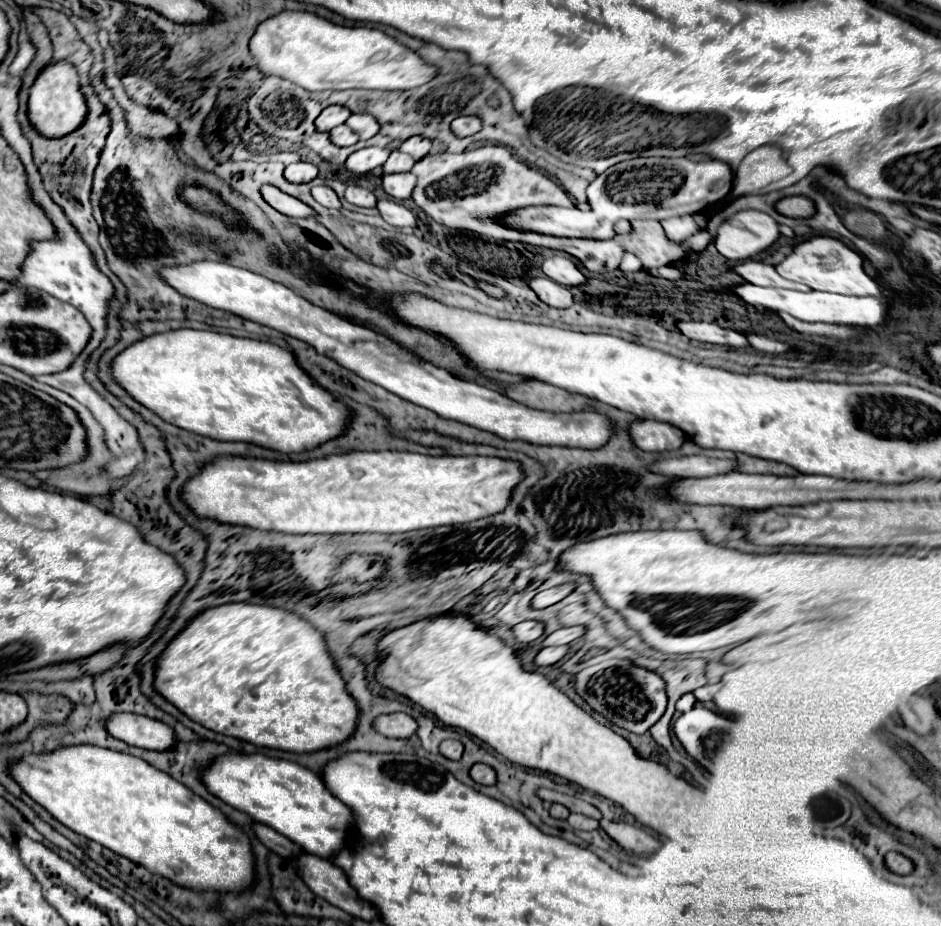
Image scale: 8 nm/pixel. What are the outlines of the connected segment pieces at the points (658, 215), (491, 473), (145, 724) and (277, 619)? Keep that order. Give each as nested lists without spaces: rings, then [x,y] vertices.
[[[636,157],[630,161],[622,161],[602,175],[598,175],[588,187],[588,203],[594,211],[600,211],[612,219],[668,219],[668,217],[682,217],[700,213],[706,205],[712,205],[724,199],[732,189],[732,169],[722,161],[700,161],[694,163],[690,159],[664,159],[664,157]]]
[[[352,451],[344,455],[330,455],[326,459],[312,459],[304,463],[280,463],[280,461],[268,461],[268,459],[246,459],[246,457],[220,457],[212,463],[204,465],[196,477],[184,485],[184,499],[192,507],[192,511],[200,517],[210,517],[220,523],[230,525],[246,525],[254,529],[268,529],[268,531],[282,531],[282,533],[404,533],[412,529],[426,529],[426,527],[440,527],[440,525],[464,525],[482,517],[496,515],[504,511],[512,499],[512,491],[516,485],[524,479],[522,465],[512,459],[500,459],[500,457],[482,457],[482,455],[464,455],[464,457],[452,457],[452,455],[420,455],[420,453],[400,453],[400,451]]]
[[[134,713],[112,715],[106,721],[106,729],[112,737],[122,739],[128,745],[150,749],[150,751],[168,751],[178,741],[176,731],[166,723]]]
[[[220,605],[194,617],[156,663],[156,689],[192,721],[258,747],[314,753],[348,741],[360,709],[336,669],[326,641],[302,617],[266,605]]]

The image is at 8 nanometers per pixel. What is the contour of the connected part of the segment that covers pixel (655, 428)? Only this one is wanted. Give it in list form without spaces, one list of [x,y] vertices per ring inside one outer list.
[[[638,419],[628,425],[628,435],[632,443],[648,453],[676,451],[688,437],[684,431],[654,419]]]

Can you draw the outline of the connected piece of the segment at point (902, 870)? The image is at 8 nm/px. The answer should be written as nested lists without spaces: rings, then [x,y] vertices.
[[[890,851],[886,855],[886,865],[888,865],[890,871],[894,871],[898,875],[908,875],[908,873],[914,871],[912,859],[908,859],[908,857],[904,857],[902,853],[896,853],[896,851]]]

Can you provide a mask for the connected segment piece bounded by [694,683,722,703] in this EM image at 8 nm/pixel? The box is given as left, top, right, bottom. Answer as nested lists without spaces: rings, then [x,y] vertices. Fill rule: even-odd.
[[[716,683],[716,685],[704,685],[704,687],[700,687],[700,689],[696,689],[694,691],[694,695],[696,695],[696,699],[698,701],[702,701],[702,703],[710,703],[712,701],[712,697],[714,697],[714,693],[716,691],[720,691],[720,683]]]

